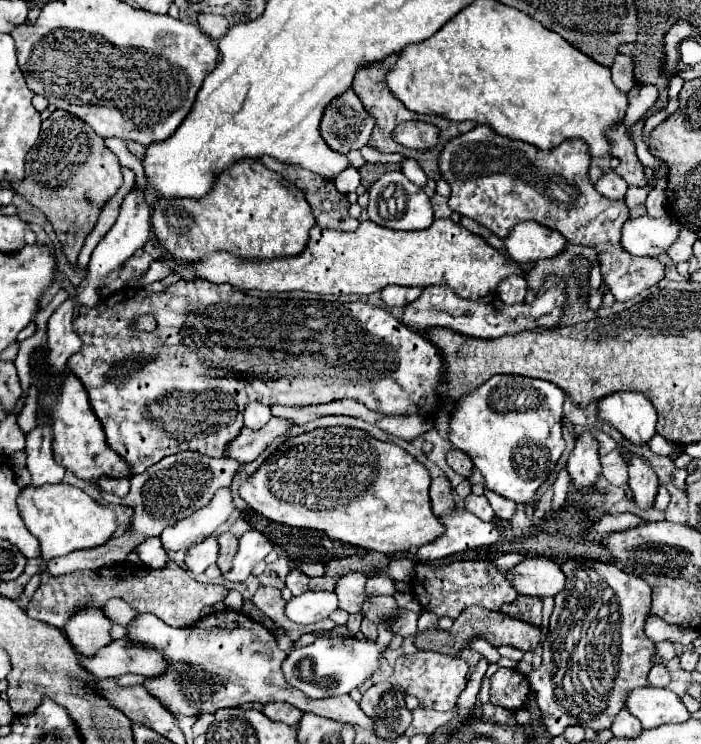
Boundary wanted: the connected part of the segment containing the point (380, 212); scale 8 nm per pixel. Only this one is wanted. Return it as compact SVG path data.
M388 172L370 186L368 216L378 226L392 230L424 230L434 222L434 208L428 194L420 186L412 184L402 172Z

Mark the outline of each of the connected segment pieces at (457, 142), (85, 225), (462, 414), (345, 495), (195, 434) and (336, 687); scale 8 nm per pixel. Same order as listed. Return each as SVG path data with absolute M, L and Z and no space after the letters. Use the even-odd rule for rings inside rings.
M478 124L474 130L460 134L444 144L444 150L438 156L438 168L442 180L446 180L452 188L448 200L452 212L476 220L498 238L506 238L516 224L528 220L558 230L570 244L582 244L594 248L600 258L602 280L604 284L608 284L614 298L620 302L632 300L666 276L664 264L658 258L638 258L624 252L624 248L620 246L620 228L629 218L629 209L624 200L618 200L616 204L616 200L610 200L596 192L588 176L590 160L592 158L584 140L564 140L558 148L540 150L522 140L508 140L496 134L490 126Z
M54 110L50 118L42 122L40 138L26 156L22 182L14 182L10 186L32 206L44 212L58 234L66 260L70 266L78 268L80 248L86 236L94 230L106 202L120 190L122 172L118 156L106 148L102 136L98 136L78 116L64 110Z
M514 374L492 376L470 396L442 400L450 416L448 440L470 456L482 472L488 490L528 504L564 450L560 426L564 400L564 392L552 382Z
M330 426L330 428L316 428L312 432L290 436L238 488L238 494L252 508L244 512L246 522L254 530L270 538L274 544L284 548L284 552L290 540L298 538L298 536L290 536L290 530L312 528L324 532L330 540L346 542L352 546L360 546L384 554L394 554L394 552L406 552L410 548L420 548L430 540L442 536L444 526L432 514L430 508L430 496L428 496L430 484L431 477L428 470L394 442L376 440L364 430L356 430L348 426Z
M178 280L178 282L176 282L176 284L172 284L172 286L170 286L170 288L166 288L166 290L164 290L164 292L148 292L148 290L144 290L144 288L122 288L122 290L118 290L118 292L116 292L116 294L112 294L112 296L108 296L108 298L104 298L104 300L102 300L102 302L100 302L100 304L96 304L96 306L94 306L94 308L80 308L80 314L78 314L78 318L76 318L76 320L74 320L74 322L72 322L72 326L74 326L74 332L76 332L76 334L78 334L78 336L80 336L80 340L82 340L82 348L80 348L80 350L78 350L78 352L76 352L76 354L74 354L74 356L70 356L70 360L68 360L68 368L70 368L70 370L72 370L72 372L74 372L74 374L76 374L76 376L78 376L78 378L80 378L80 380L82 380L82 384L84 384L84 388L86 388L86 392L88 392L88 400L90 400L90 408L92 408L92 412L94 412L94 414L96 414L96 418L98 418L98 420L100 420L100 422L102 422L102 428L104 428L104 434L106 434L106 444L108 444L108 446L110 446L110 448L112 448L112 450L114 450L114 452L116 452L116 454L118 454L118 456L120 456L120 458L122 458L122 460L124 460L124 462L126 462L126 466L128 466L128 468L130 468L130 472L132 472L132 474L140 474L140 472L146 472L146 470L148 470L148 468L150 468L150 466L152 466L152 464L156 464L156 462L160 462L160 460L162 460L162 458L166 458L166 456L170 456L170 454L178 454L178 452L184 452L184 450L194 450L194 452L200 452L200 454L204 454L204 456L212 456L212 458L222 458L222 456L224 456L224 448L226 448L226 444L228 444L228 442L230 442L230 440L232 440L232 438L234 438L234 436L238 436L238 432L240 432L240 430L242 430L242 426L244 426L244 424L242 424L242 412L244 412L244 408L246 408L246 404L248 404L248 402L252 402L252 400L258 400L258 402L262 402L262 404L266 404L266 406L272 406L272 404L284 404L284 406L310 406L310 404L326 404L326 402L334 402L334 400L342 400L342 398L354 398L354 400L360 400L360 402L362 402L362 404L366 404L366 406L368 406L368 408L370 408L370 410L376 410L376 412L382 412L382 414L418 414L418 412L422 412L422 410L424 410L424 416L426 416L426 418L434 418L434 416L436 416L436 412L438 412L438 392L436 392L436 386L438 386L438 384L440 384L440 380L442 380L442 370L444 370L444 364L442 364L442 356L440 356L440 352L438 352L438 348L436 348L436 346L434 346L434 344L432 344L432 342L430 342L430 340L428 340L428 338L424 338L424 336L422 336L422 334L418 334L418 332L414 332L414 330L412 330L412 328L406 328L406 326L404 326L404 324L402 324L402 322L400 322L400 320L396 320L396 318L394 318L394 316L392 316L392 314L390 314L390 312L388 312L388 310L384 310L384 308L376 308L376 306L370 306L370 304L366 304L366 302L356 302L356 304L344 304L344 302L326 302L326 300L278 300L278 298L264 298L264 300L262 300L262 298L254 298L254 296L248 296L248 294L244 294L244 292L242 292L242 290L234 290L234 288L232 288L232 286L230 286L230 284L212 284L212 282L206 282L206 280L192 280L192 282L190 282L190 280ZM142 314L156 314L156 320L158 320L158 328L156 328L156 330L154 330L154 332L150 332L150 334L142 334L142 332L134 332L134 334L118 334L118 322L120 322L120 324L122 324L122 328L124 328L124 332L126 332L126 328L128 328L128 324L130 324L130 322L132 322L132 320L134 320L134 318L136 318L136 316L142 316ZM304 376L320 376L320 378L332 378L332 376L344 376L344 378L342 378L342 380L310 380L310 378L304 378ZM206 392L218 392L218 396L230 396L230 408L222 408L222 404L220 404L220 402L200 402L200 396L206 396Z
M386 622L378 624L378 640L358 640L358 638L328 638L320 636L314 644L306 648L292 648L282 662L282 674L284 680L304 692L308 698L330 698L340 694L350 694L354 688L358 688L364 680L372 676L372 672L378 668L378 660L382 658L382 652L388 648L388 642L392 640L392 630Z

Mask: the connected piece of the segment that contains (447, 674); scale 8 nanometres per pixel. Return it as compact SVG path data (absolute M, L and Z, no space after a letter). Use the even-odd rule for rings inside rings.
M418 650L414 654L404 654L396 660L394 678L406 694L412 694L420 700L422 708L446 712L446 710L452 710L456 706L458 696L466 688L468 670L470 670L470 666L458 656L450 658L450 656L444 656L444 654L438 654L438 652Z

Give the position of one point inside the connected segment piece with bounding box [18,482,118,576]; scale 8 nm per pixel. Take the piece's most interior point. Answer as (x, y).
(64, 519)

